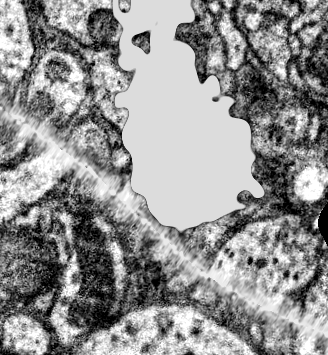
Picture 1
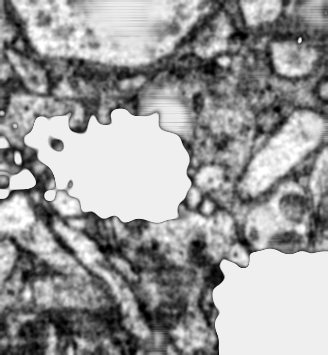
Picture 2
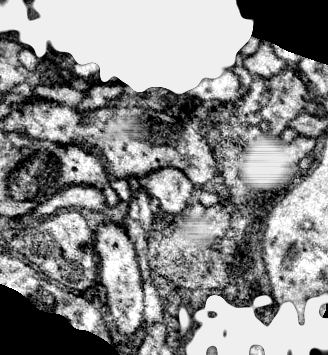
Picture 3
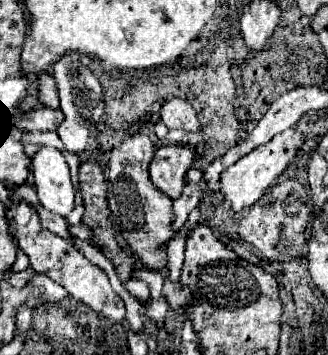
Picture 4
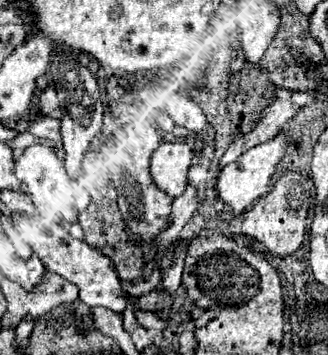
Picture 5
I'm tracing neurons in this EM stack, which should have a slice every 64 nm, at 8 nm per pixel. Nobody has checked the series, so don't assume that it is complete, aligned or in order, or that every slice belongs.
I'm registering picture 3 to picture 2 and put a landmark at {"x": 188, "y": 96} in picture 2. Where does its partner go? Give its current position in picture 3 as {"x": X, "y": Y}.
{"x": 220, "y": 242}

